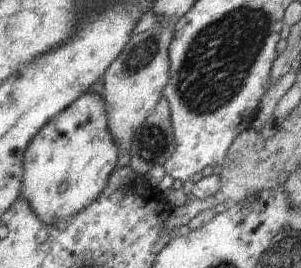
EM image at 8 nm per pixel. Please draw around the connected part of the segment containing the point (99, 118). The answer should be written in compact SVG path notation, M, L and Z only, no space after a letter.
M86 92L73 101L64 111L54 116L26 146L23 159L23 180L20 197L24 198L38 219L48 226L58 226L68 218L85 210L106 187L110 174L116 167L119 151L110 135L103 97Z

